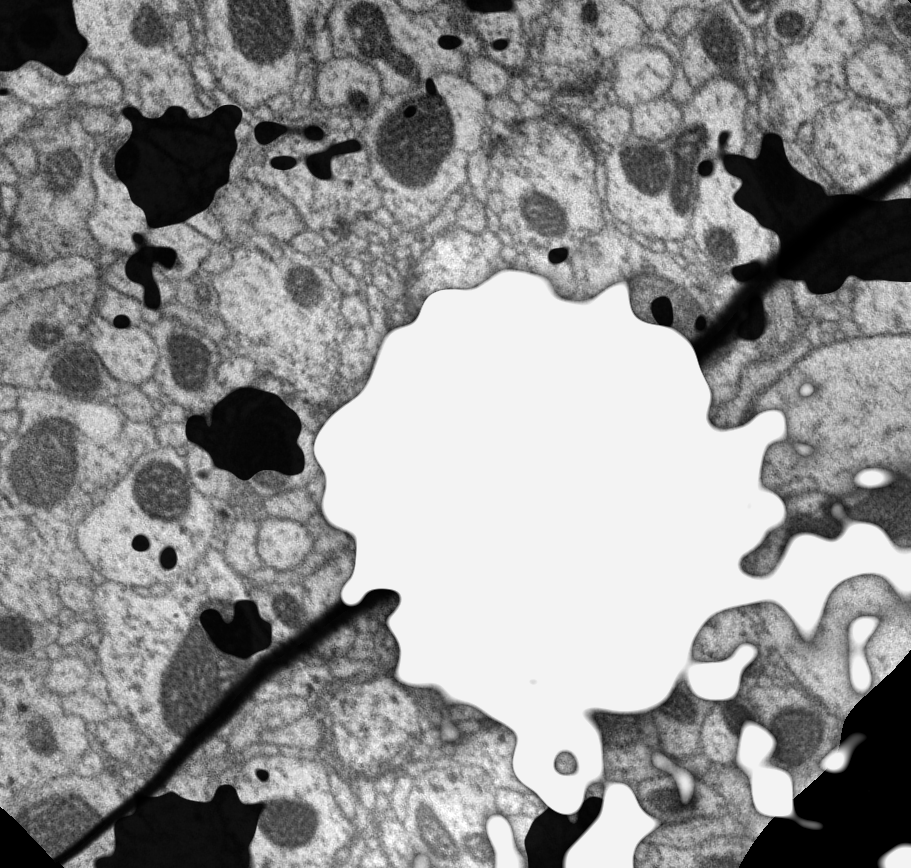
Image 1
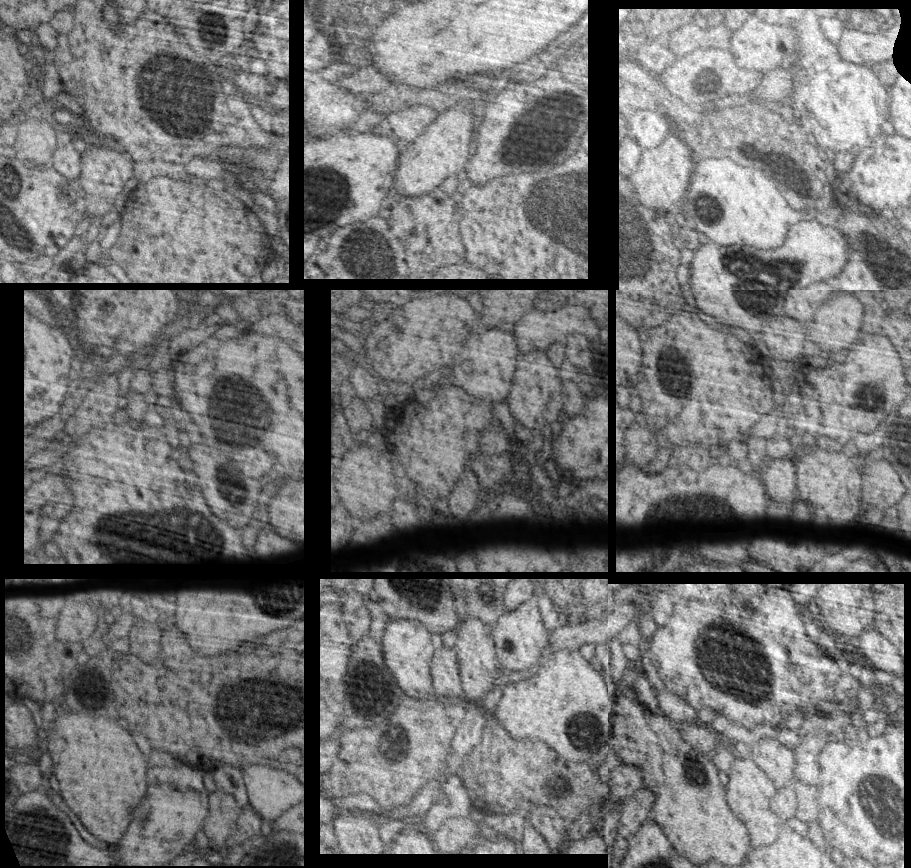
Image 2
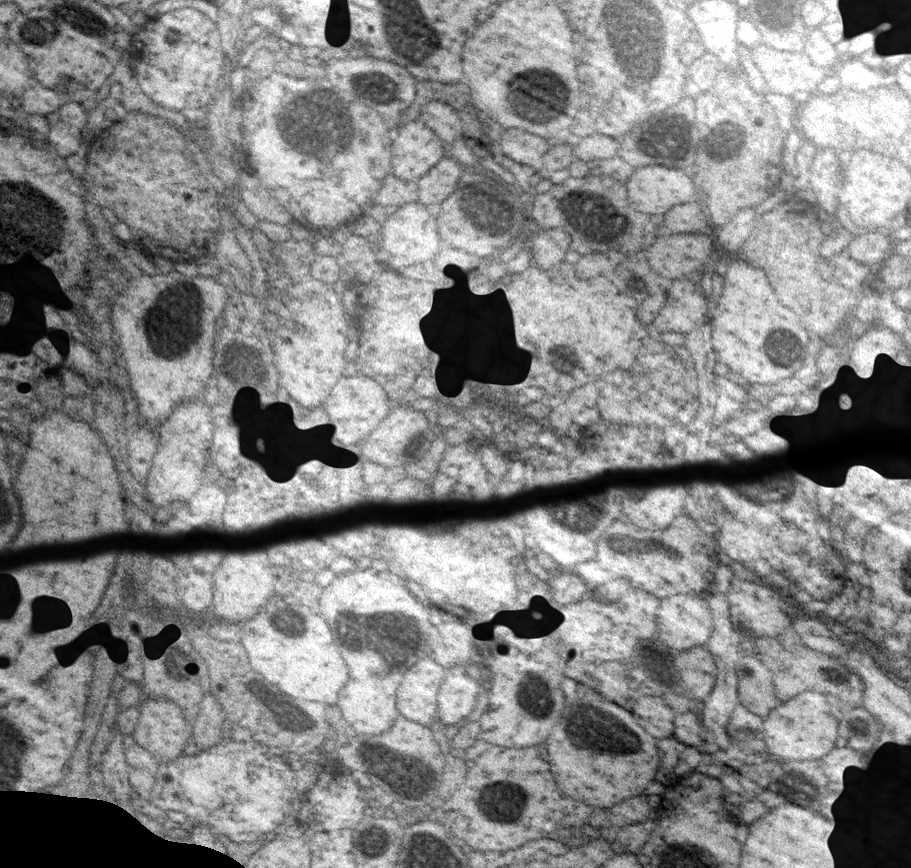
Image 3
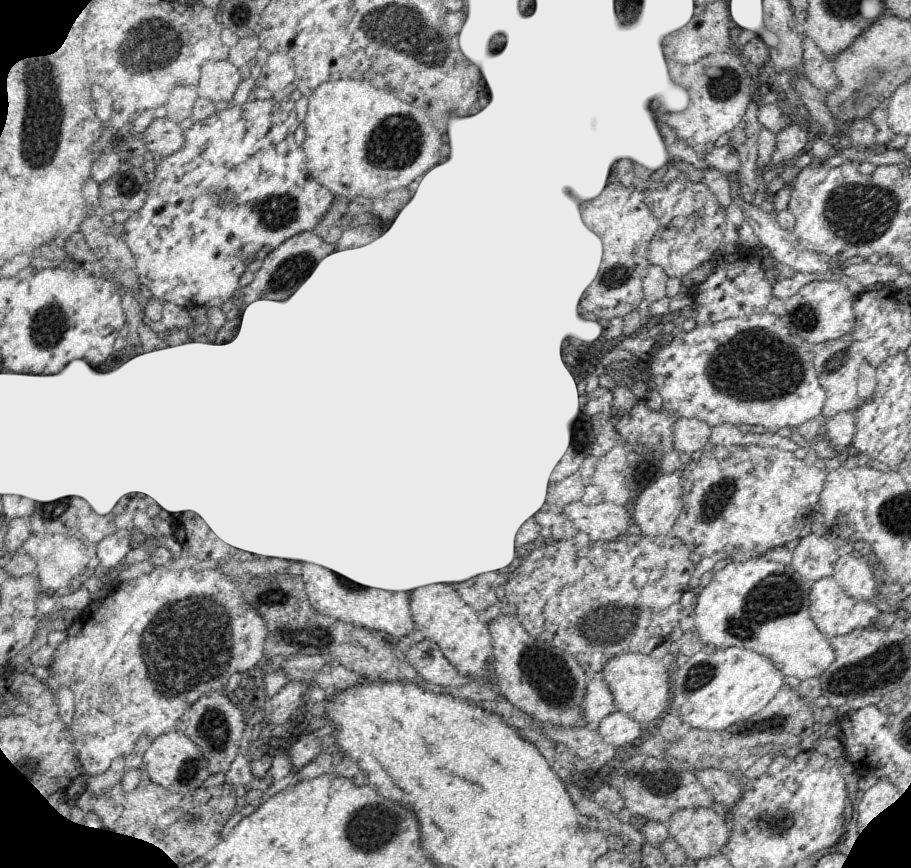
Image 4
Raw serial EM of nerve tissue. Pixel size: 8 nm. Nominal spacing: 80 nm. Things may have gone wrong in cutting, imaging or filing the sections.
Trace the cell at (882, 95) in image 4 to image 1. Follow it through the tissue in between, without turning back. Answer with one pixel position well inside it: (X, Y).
(122, 26)

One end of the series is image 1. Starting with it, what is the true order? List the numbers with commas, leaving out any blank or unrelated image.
1, 2, 3, 4

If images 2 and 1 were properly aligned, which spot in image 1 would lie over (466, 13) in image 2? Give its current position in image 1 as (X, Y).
(783, 464)

